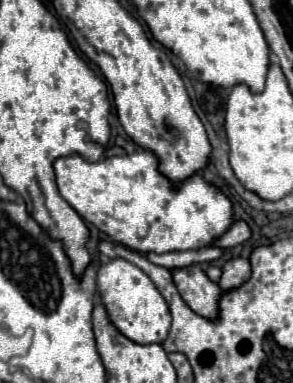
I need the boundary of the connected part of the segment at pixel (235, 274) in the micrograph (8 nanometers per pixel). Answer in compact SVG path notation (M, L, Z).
M233 258L223 266L223 276L219 280L219 286L223 290L233 290L249 280L251 274L251 262L247 258Z

